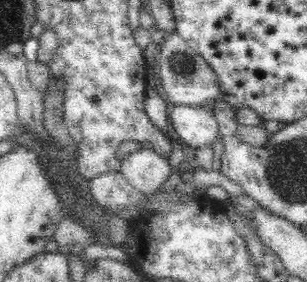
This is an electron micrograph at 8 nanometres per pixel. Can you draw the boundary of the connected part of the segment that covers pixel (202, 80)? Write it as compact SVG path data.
M175 32L165 34L158 49L151 54L160 85L166 92L166 98L175 105L188 104L202 106L204 102L219 100L219 88L210 65L194 53L186 42Z

